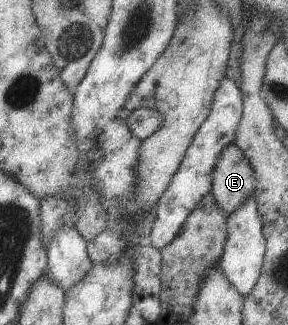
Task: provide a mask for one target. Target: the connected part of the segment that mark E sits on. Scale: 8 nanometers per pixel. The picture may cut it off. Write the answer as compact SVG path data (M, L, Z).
M233 144L224 151L214 170L213 196L222 207L223 212L230 217L236 210L246 205L258 188L258 178L250 159Z

